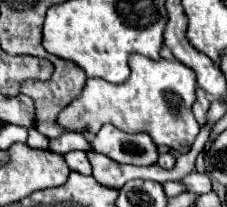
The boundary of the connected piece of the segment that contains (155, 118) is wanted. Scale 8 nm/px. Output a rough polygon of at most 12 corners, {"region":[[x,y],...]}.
{"region":[[130,58],[124,84],[88,78],[68,130],[114,124],[190,150],[194,72]]}

